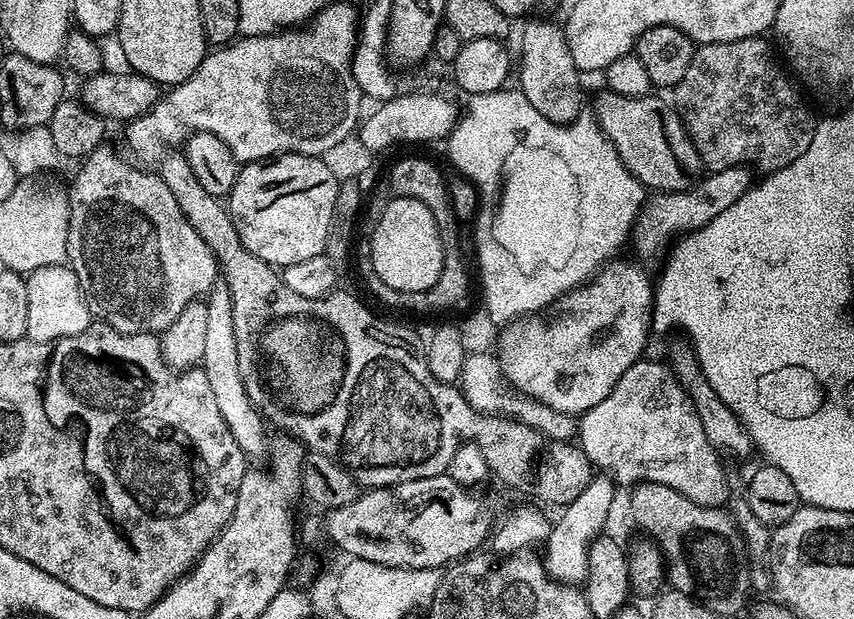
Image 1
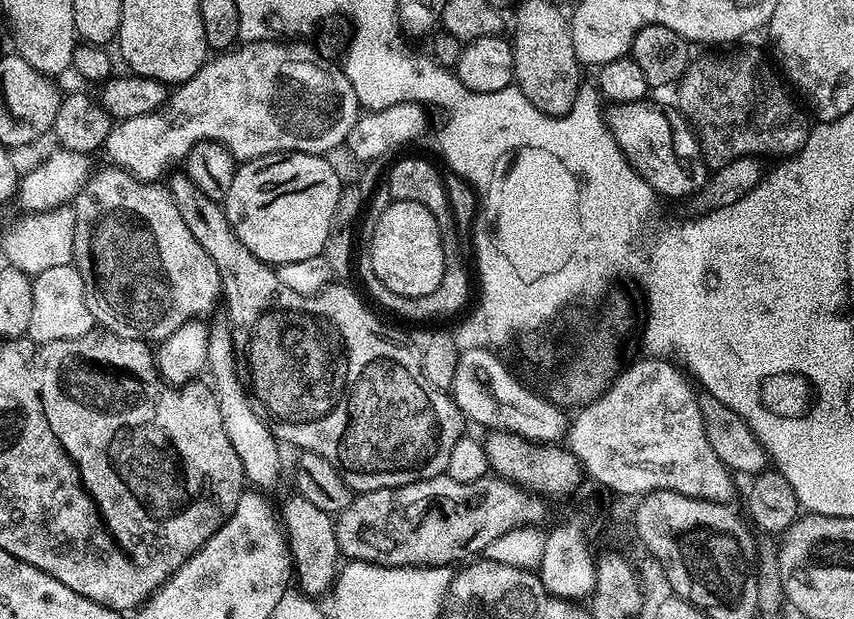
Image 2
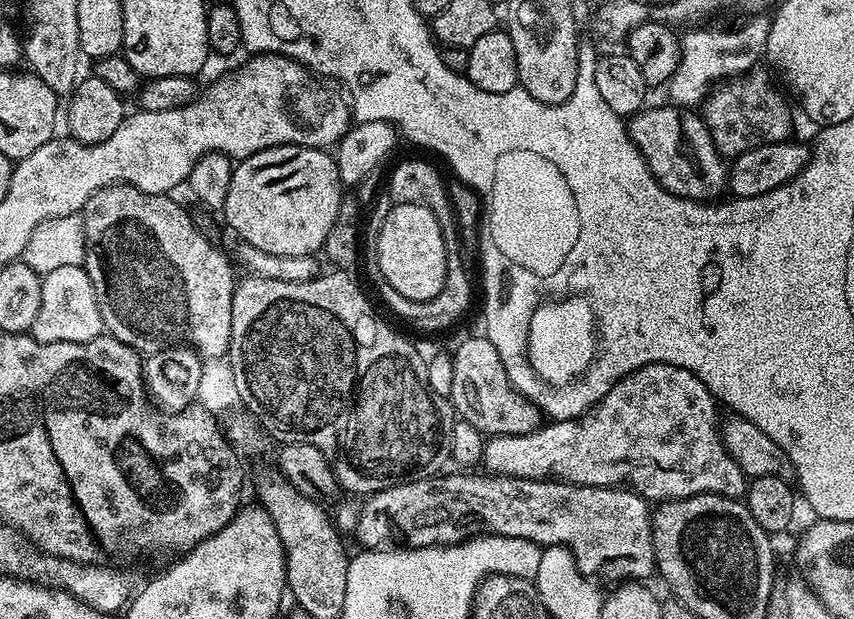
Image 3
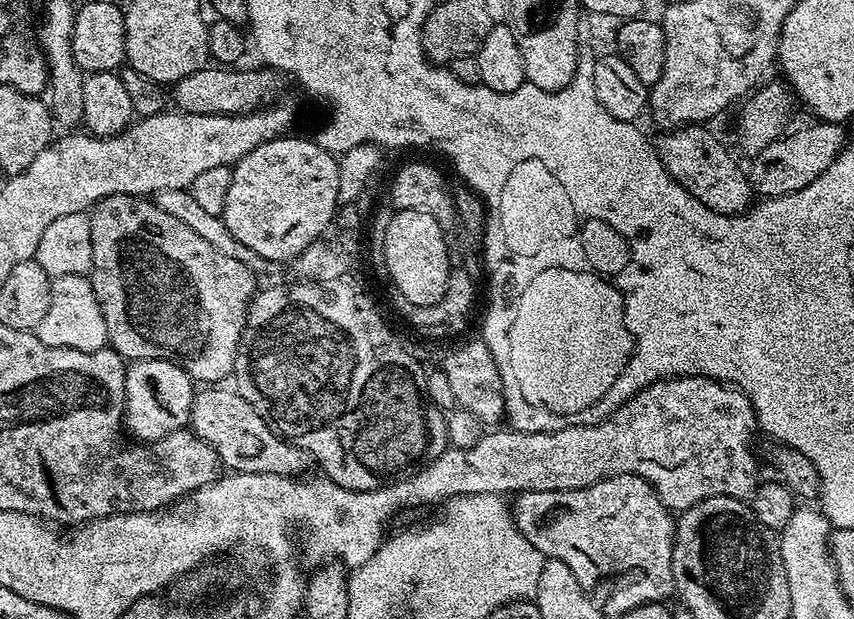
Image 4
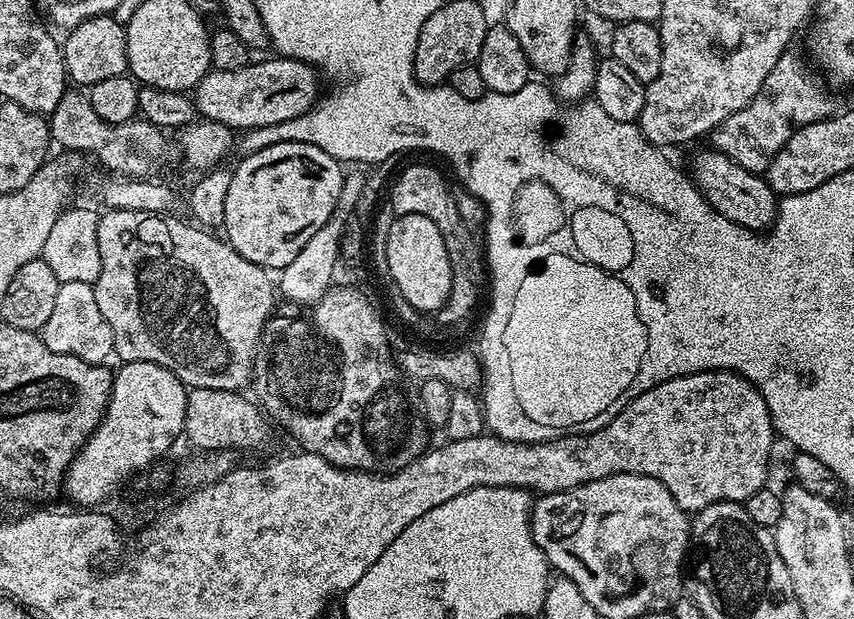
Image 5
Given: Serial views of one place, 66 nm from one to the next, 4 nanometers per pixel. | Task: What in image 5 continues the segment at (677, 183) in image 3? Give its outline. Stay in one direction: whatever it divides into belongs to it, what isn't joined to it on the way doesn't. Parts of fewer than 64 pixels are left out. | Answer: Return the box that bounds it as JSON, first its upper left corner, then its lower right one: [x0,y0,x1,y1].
[690,151,778,233]

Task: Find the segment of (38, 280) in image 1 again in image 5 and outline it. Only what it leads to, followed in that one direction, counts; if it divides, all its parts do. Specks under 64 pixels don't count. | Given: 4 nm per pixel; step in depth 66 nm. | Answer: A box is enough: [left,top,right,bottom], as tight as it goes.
[42,282,114,364]

